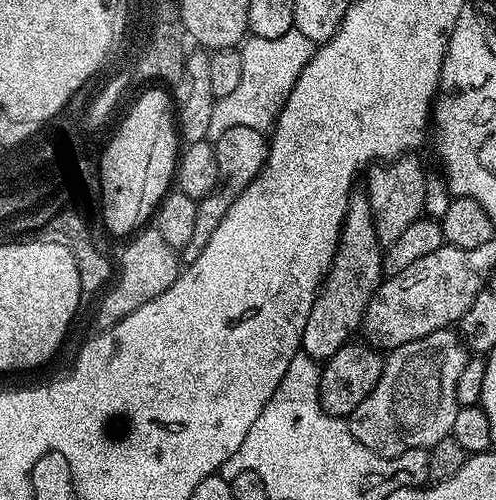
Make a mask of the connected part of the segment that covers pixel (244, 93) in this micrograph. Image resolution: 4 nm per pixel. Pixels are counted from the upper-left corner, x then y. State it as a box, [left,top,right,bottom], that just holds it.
[207,30,317,142]

